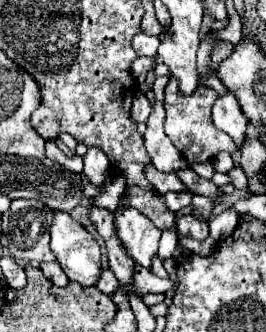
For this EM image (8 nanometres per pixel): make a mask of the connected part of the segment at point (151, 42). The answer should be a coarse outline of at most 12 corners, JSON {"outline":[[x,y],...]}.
{"outline":[[145,32],[133,36],[137,56],[155,56],[161,42]]}

